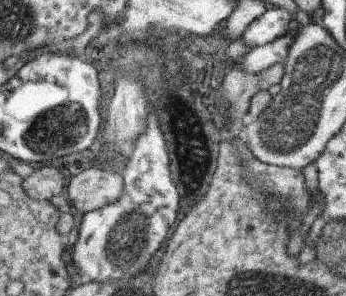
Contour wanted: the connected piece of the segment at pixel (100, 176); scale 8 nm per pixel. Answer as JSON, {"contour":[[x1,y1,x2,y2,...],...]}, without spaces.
{"contour":[[92,166,73,178,67,198,71,204,87,213,120,200,124,194,124,186,124,175]]}

